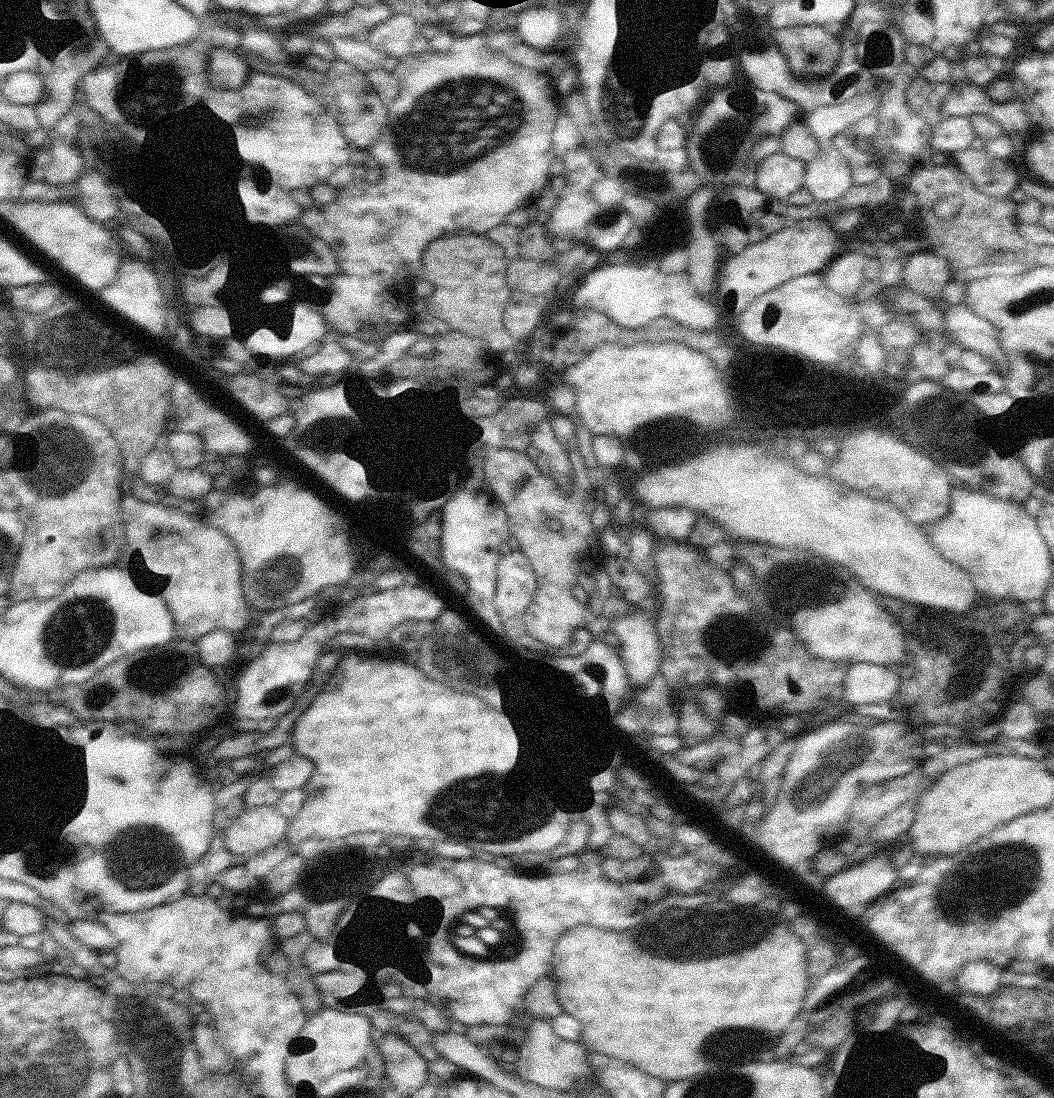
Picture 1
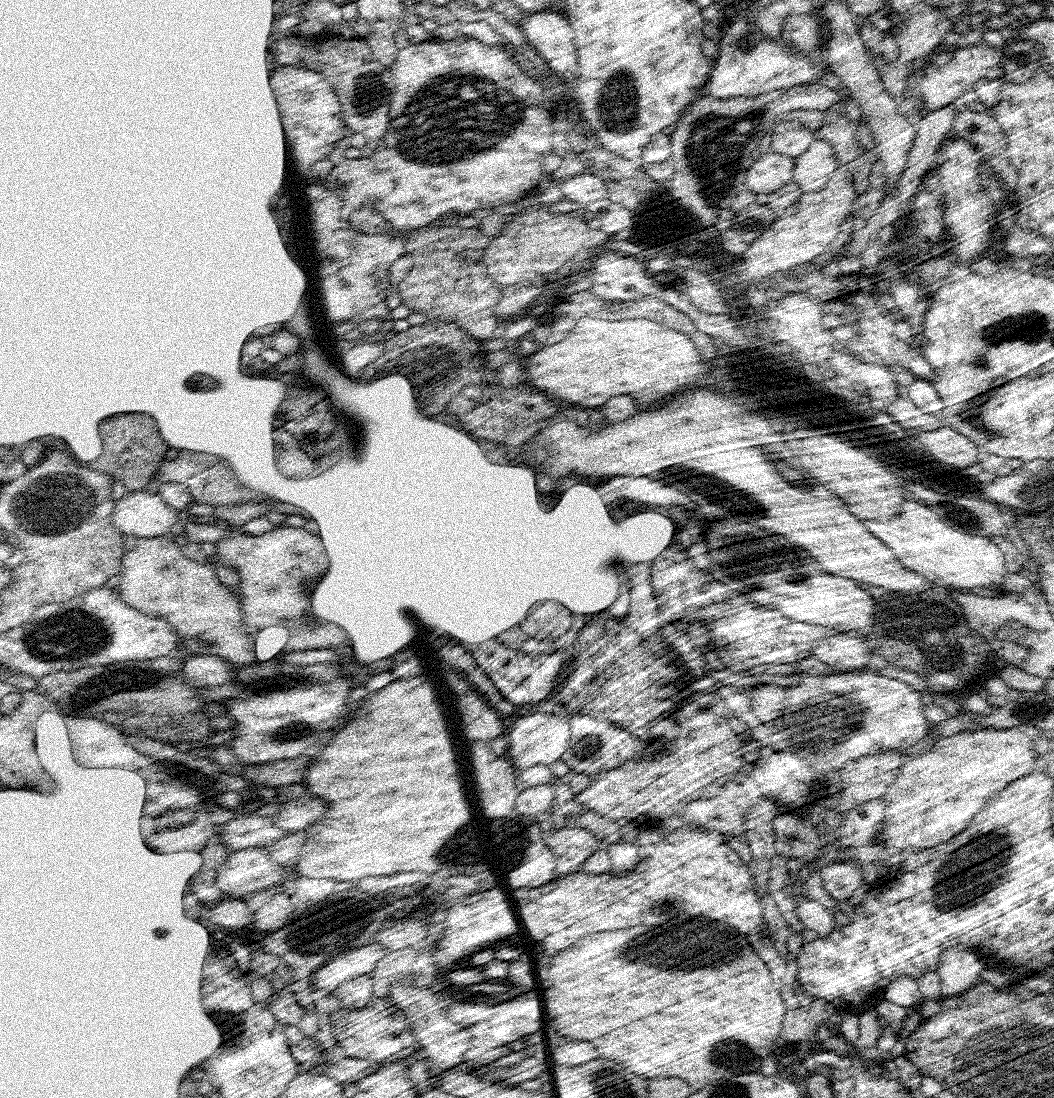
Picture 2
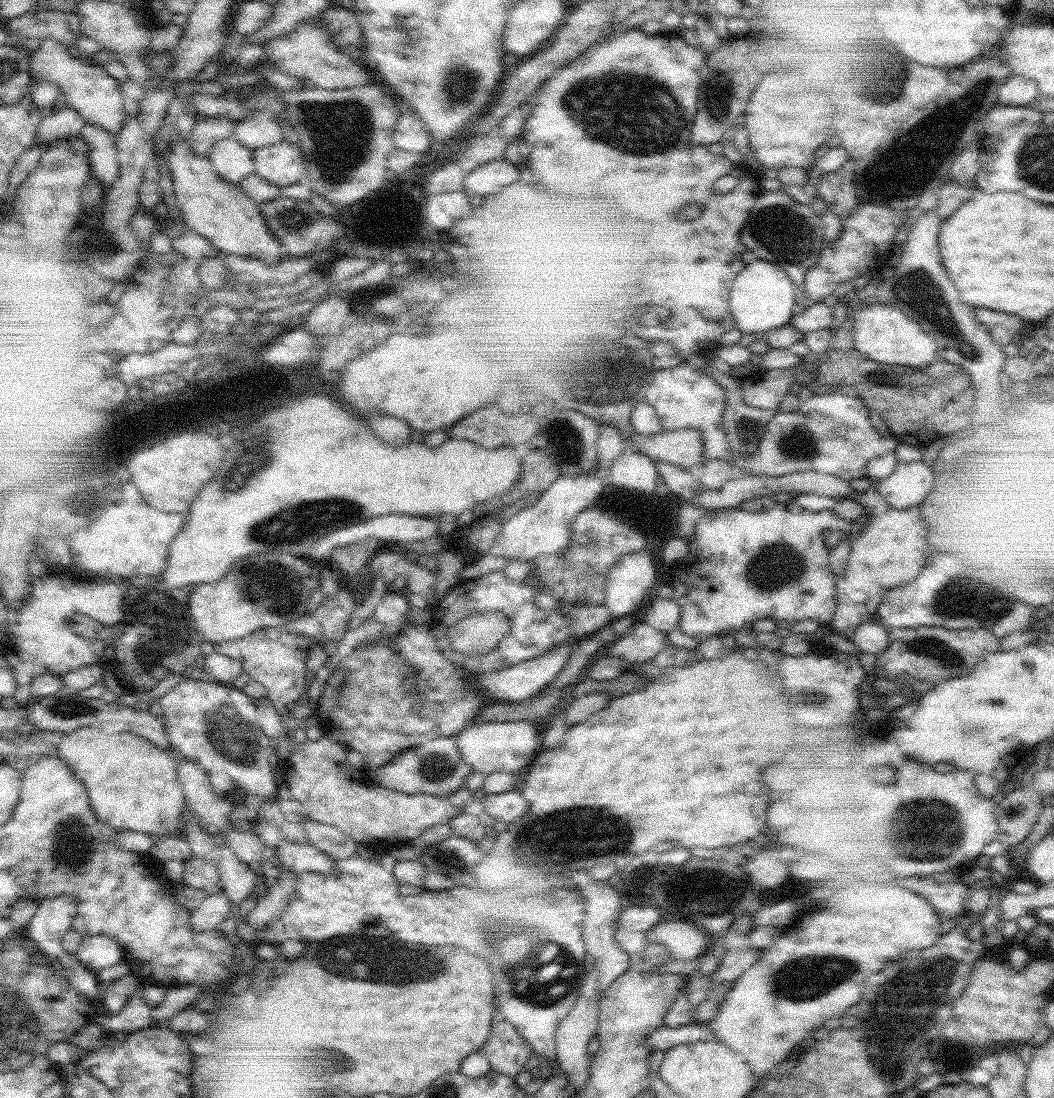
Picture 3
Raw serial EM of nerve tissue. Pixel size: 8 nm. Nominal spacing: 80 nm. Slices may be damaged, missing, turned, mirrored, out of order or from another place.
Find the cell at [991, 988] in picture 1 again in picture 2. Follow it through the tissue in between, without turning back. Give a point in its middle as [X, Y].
[959, 971]

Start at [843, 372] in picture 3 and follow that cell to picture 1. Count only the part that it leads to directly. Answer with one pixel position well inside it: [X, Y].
[106, 356]

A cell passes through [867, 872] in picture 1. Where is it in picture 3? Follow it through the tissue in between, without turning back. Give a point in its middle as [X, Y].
[199, 874]

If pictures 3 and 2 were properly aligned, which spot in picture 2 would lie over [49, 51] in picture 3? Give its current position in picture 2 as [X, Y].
[980, 44]

